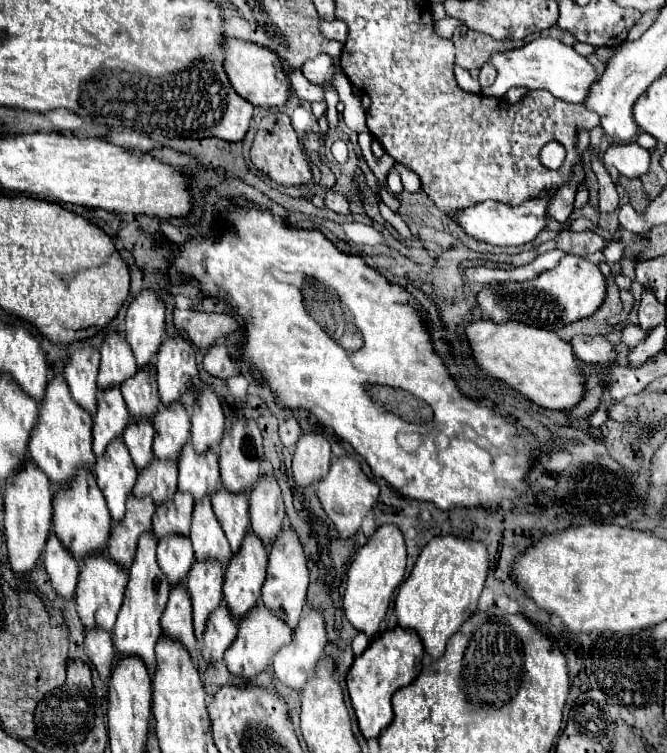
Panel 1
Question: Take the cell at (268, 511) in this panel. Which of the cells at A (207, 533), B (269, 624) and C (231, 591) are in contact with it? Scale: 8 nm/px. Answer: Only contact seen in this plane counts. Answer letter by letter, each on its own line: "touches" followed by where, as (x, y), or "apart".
A: apart
B: apart
C: touches (258, 537)

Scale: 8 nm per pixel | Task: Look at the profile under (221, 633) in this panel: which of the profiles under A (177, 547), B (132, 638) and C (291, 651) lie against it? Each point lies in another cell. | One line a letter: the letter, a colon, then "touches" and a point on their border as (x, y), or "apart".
A: apart
B: apart
C: apart

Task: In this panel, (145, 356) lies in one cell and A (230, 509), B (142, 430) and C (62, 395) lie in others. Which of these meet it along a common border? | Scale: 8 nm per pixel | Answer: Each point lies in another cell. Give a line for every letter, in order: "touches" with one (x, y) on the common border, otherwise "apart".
A: apart
B: apart
C: apart

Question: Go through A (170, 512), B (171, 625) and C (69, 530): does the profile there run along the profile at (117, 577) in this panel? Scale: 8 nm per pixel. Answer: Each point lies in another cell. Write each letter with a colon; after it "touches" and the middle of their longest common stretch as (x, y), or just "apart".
A: apart
B: apart
C: touches (92, 554)

